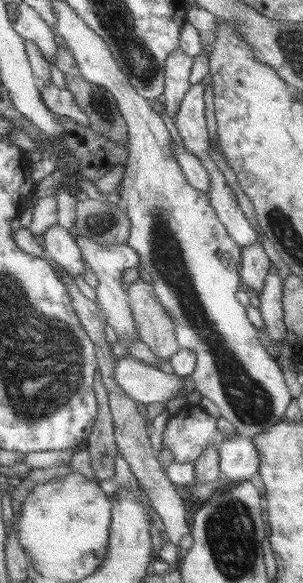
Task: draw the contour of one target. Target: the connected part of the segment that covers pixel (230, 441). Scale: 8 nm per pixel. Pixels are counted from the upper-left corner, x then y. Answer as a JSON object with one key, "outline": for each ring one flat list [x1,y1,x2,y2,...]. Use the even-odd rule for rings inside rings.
{"outline":[[237,433,219,444,224,476,234,482,256,480,261,473,261,457,253,438]]}

